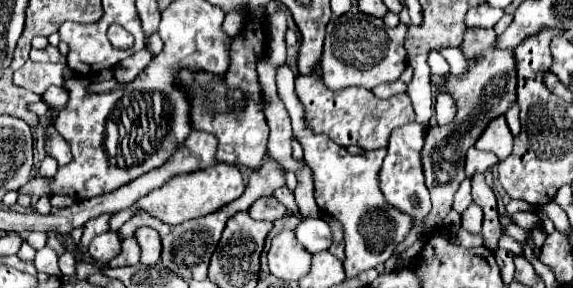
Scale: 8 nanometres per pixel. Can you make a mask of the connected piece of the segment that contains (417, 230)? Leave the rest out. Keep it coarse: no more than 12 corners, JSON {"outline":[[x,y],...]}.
{"outline":[[467,29],[467,73],[431,77],[457,117],[431,127],[421,159],[433,207],[392,257],[443,229],[465,151],[517,101],[513,49]]}

